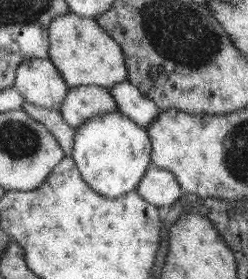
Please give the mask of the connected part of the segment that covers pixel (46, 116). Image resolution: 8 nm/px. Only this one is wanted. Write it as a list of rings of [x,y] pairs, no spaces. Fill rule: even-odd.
[[[26,102],[21,108],[24,112],[31,116],[36,122],[40,122],[53,134],[57,143],[61,146],[62,151],[67,157],[71,157],[74,150],[74,136],[76,128],[69,125],[59,111],[48,110],[32,103]]]

